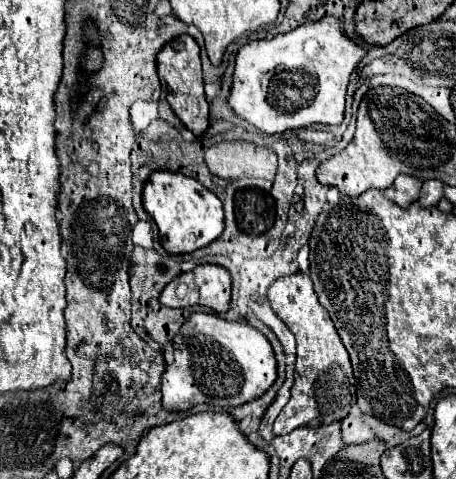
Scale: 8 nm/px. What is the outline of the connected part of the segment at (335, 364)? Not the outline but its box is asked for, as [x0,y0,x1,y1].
[267,274,357,434]

